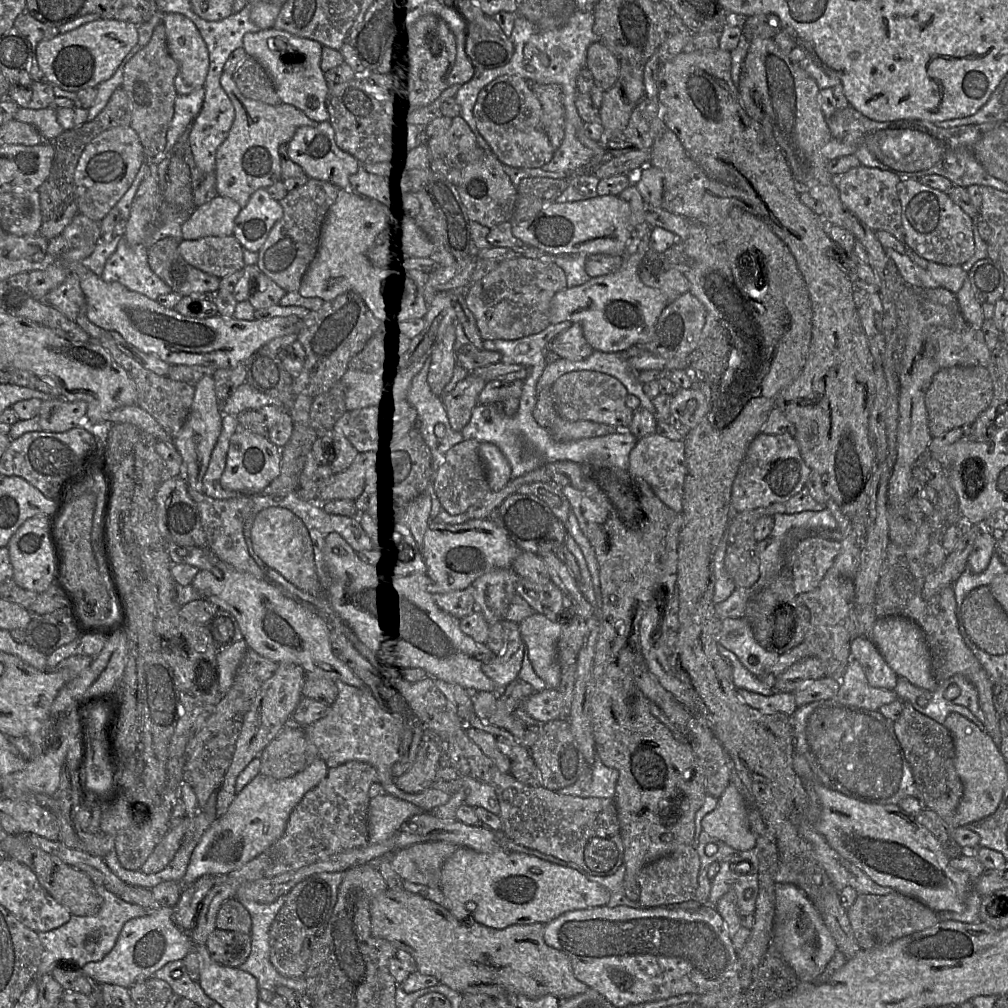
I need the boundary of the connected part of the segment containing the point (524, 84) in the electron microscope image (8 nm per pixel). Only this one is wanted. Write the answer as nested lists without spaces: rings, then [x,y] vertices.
[[[518,75],[499,76],[479,92],[473,108],[476,127],[503,165],[514,168],[542,168],[553,157],[554,149],[543,126],[543,109],[532,85]]]

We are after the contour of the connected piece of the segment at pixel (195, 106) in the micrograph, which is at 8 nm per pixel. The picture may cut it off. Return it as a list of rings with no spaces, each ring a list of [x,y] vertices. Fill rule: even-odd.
[[[198,88],[187,95],[178,94],[175,99],[173,118],[166,134],[166,147],[163,155],[170,155],[182,134],[192,125],[202,109],[204,96],[204,88]]]

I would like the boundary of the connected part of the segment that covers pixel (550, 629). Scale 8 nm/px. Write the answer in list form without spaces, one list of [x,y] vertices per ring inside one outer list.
[[[535,612],[523,619],[519,627],[534,671],[546,683],[547,689],[558,688],[562,668],[557,659],[556,646],[562,624]]]

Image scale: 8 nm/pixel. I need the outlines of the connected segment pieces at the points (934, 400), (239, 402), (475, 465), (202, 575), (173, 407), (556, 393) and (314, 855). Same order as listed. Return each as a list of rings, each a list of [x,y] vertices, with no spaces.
[[[953,366],[937,372],[925,394],[928,427],[932,437],[974,422],[991,403],[993,383],[987,367]]]
[[[247,382],[240,385],[221,407],[224,415],[237,416],[244,410],[259,410],[266,405],[274,405],[282,409],[282,402],[274,397],[263,394]]]
[[[469,439],[453,446],[448,450],[445,461],[437,472],[434,490],[442,508],[451,515],[467,512],[488,493],[493,492],[488,483],[484,463],[479,455],[479,445],[479,441]]]
[[[219,559],[216,566],[223,573],[221,579],[208,570],[199,570],[191,586],[202,600],[234,616],[249,649],[277,664],[299,665],[305,675],[364,688],[363,682],[334,655],[330,644],[331,627],[323,617],[284,596],[265,580],[240,572]]]
[[[90,339],[102,345],[116,363],[123,367],[137,388],[137,405],[149,413],[171,437],[176,437],[185,424],[193,403],[195,387],[176,381],[168,376],[159,376],[144,368],[140,363],[121,352],[115,342],[109,339]]]
[[[581,370],[563,374],[551,386],[557,414],[570,421],[591,421],[628,430],[634,411],[626,405],[627,390],[615,377],[605,373]]]
[[[349,761],[334,768],[328,768],[327,775],[312,790],[308,791],[291,812],[283,835],[263,853],[247,862],[239,869],[227,875],[214,876],[215,884],[199,905],[194,927],[189,932],[195,945],[205,945],[208,936],[216,929],[216,917],[221,905],[228,899],[235,898],[237,889],[246,882],[274,877],[289,871],[295,871],[318,861],[326,860],[332,855],[362,848],[368,845],[367,811],[369,805],[368,789],[377,782],[376,769],[364,762]]]

